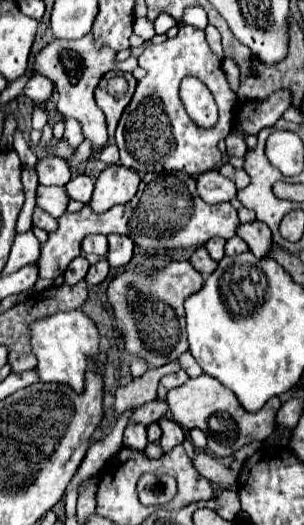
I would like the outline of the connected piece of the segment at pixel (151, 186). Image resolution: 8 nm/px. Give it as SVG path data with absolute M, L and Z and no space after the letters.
M181 171L147 173L141 179L135 197L125 205L111 207L105 213L95 213L89 205L83 205L83 209L77 213L65 211L63 217L59 219L57 231L49 233L47 243L41 247L41 257L37 261L39 279L53 281L57 275L65 273L67 265L77 255L81 255L81 241L91 233L125 235L147 253L157 253L159 249L201 247L211 237L229 239L235 235L237 225L239 219L235 207L231 203L217 203L217 205L205 203L197 193L197 181L191 175Z

